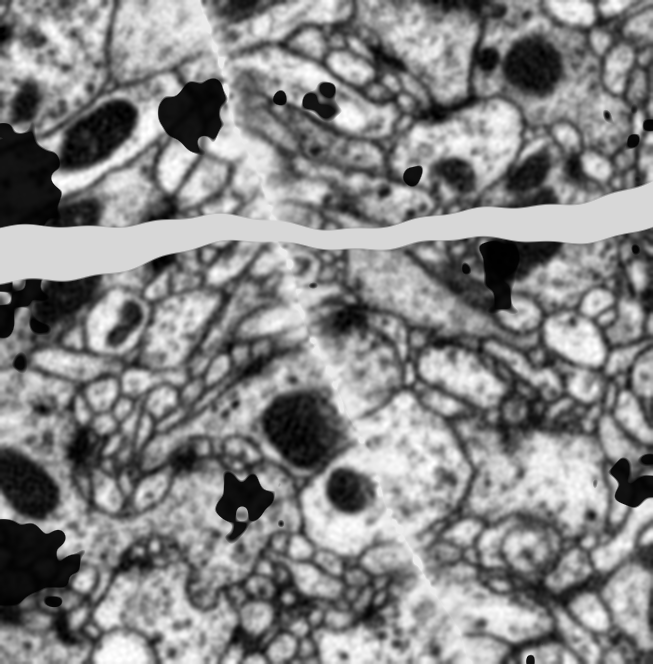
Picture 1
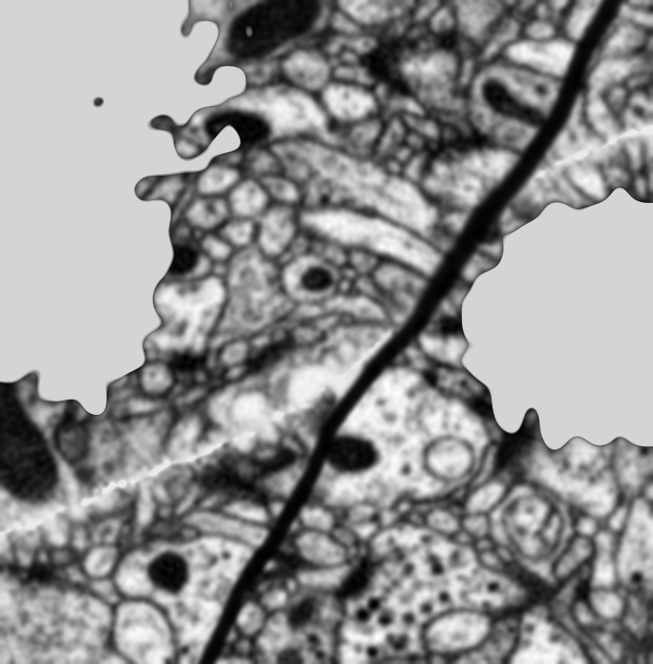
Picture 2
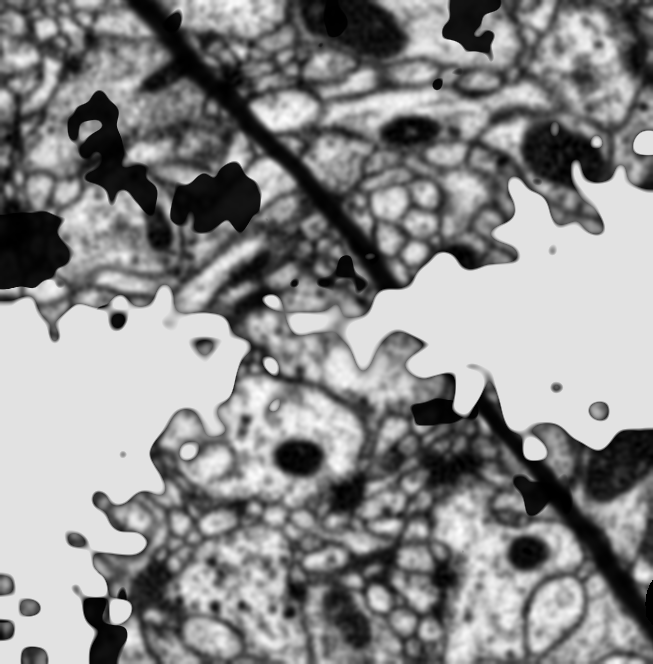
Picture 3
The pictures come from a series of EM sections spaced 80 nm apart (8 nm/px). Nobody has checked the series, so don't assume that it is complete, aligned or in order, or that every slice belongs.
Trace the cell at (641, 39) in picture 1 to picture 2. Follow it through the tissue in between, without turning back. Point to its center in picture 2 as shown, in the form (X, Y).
(626, 40)

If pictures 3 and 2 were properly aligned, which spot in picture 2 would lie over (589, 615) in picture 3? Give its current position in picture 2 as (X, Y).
(111, 638)

